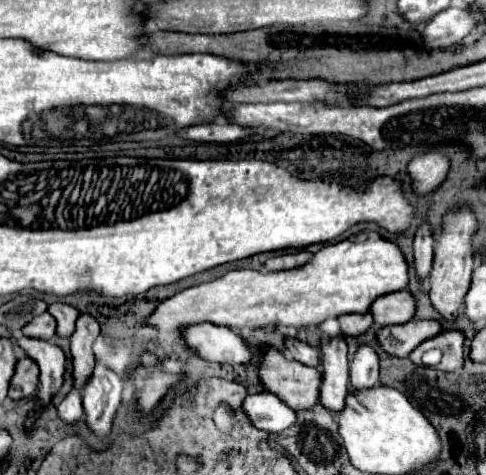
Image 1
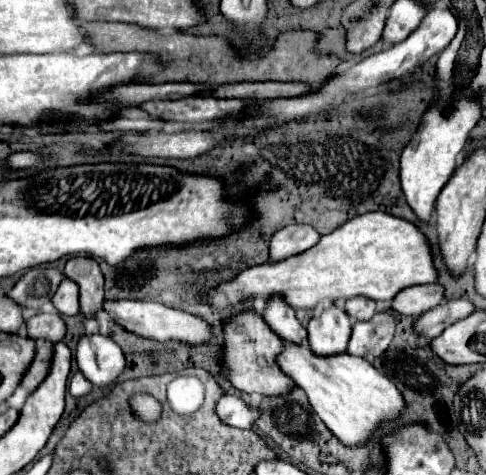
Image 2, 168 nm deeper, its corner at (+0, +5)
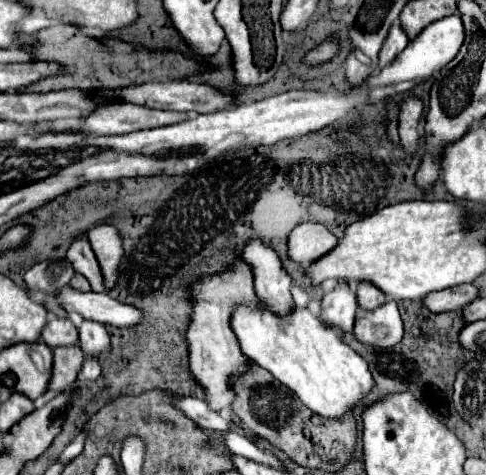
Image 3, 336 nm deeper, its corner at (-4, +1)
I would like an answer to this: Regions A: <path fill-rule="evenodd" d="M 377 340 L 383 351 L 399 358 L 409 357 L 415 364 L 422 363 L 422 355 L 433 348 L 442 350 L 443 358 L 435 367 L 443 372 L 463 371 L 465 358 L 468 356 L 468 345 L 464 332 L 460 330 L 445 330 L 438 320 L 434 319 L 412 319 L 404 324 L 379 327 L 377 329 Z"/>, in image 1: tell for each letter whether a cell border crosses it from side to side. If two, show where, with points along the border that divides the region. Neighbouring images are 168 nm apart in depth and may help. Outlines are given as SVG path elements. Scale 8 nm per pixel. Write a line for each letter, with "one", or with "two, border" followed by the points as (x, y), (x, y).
A: two, border (443, 331), (422, 341), (409, 356)

